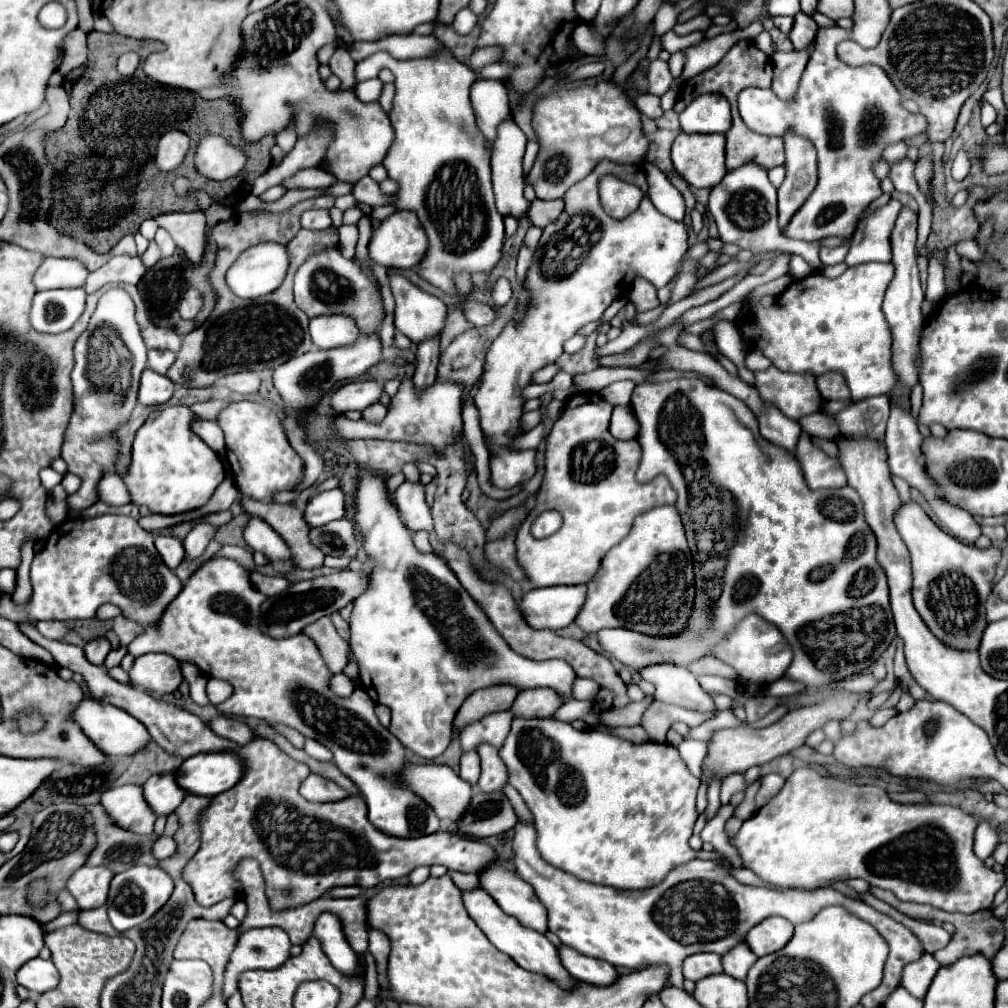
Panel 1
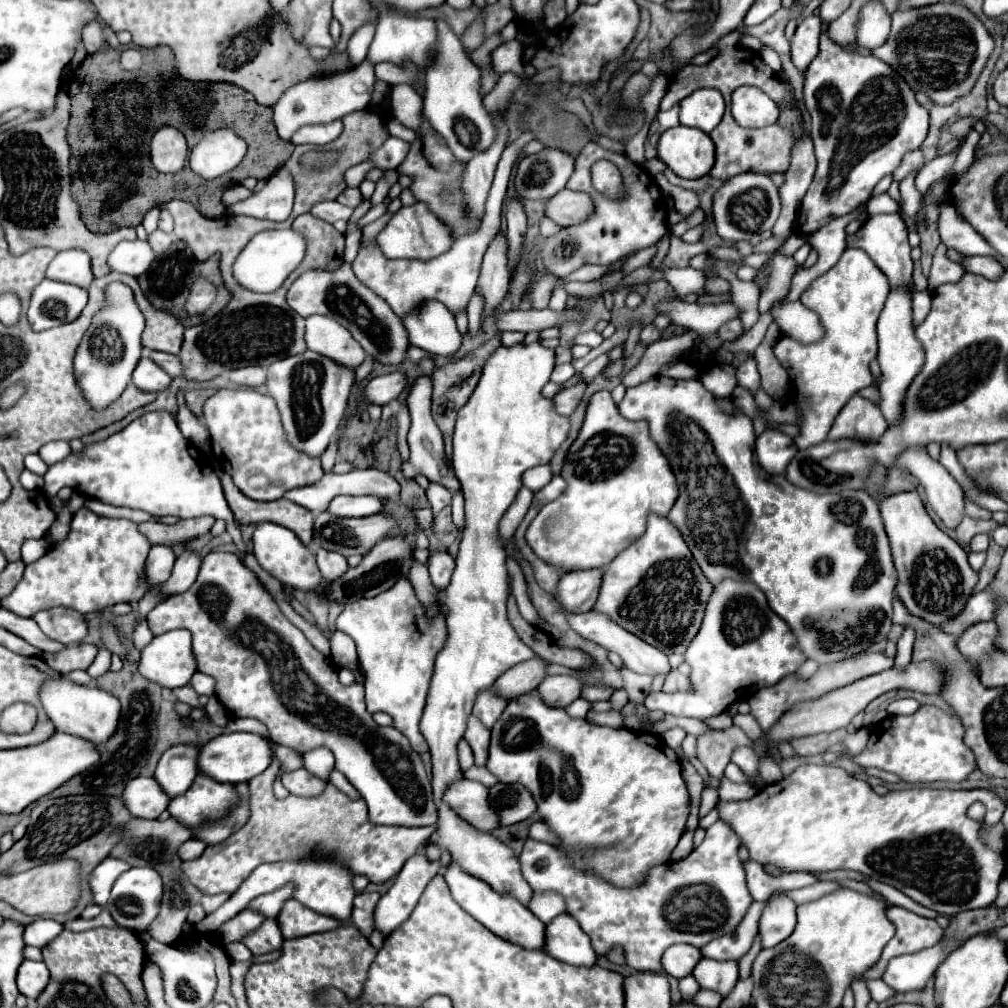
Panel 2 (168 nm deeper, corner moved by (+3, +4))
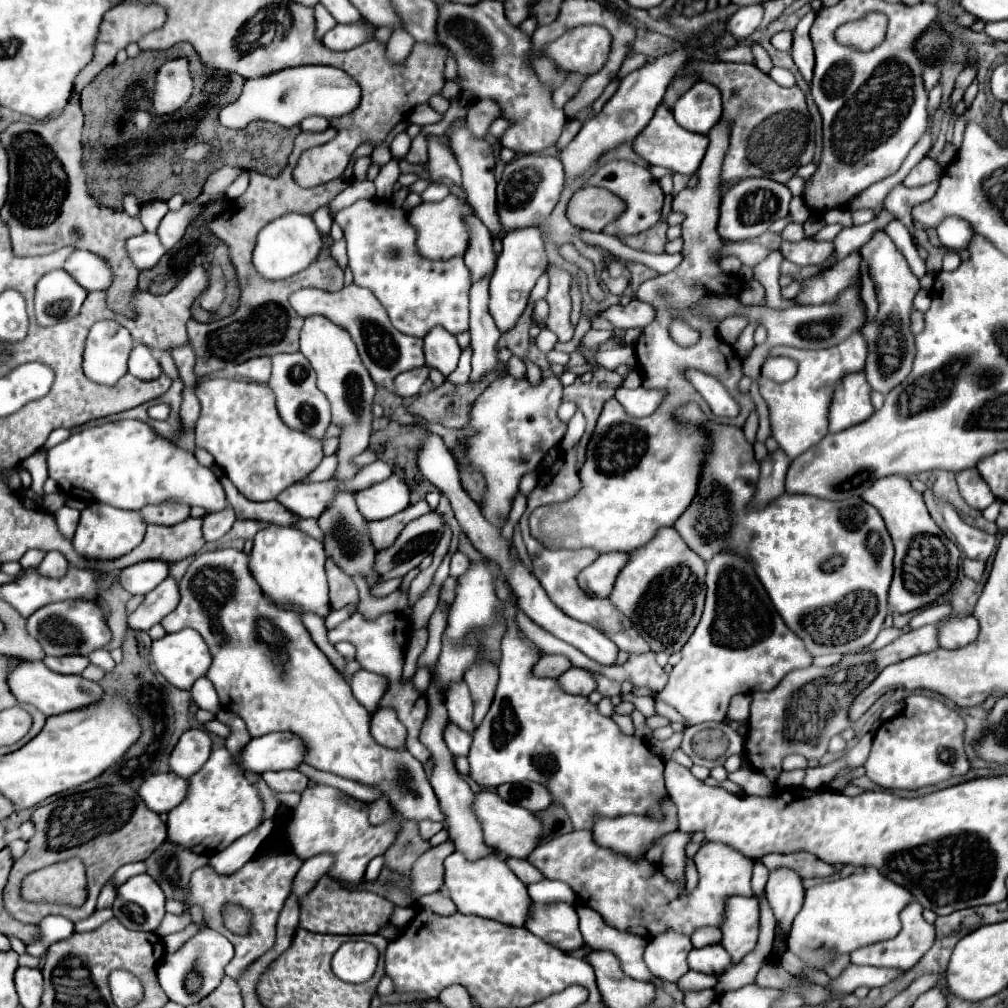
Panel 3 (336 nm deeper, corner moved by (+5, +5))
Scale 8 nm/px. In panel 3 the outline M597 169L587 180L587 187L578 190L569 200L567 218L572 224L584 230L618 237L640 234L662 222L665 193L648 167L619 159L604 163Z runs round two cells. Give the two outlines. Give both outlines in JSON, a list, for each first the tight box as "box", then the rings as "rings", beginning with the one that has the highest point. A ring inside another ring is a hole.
[{"box":[587,160,665,237],"rings":[[[616,160],[599,166],[596,173],[588,180],[587,185],[602,187],[616,194],[626,204],[625,211],[617,221],[605,226],[603,233],[618,237],[618,235],[635,235],[652,228],[662,222],[662,207],[664,206],[665,193],[660,187],[659,180],[653,178],[648,167],[633,163],[632,161]]]},{"box":[567,185,626,232],"rings":[[[587,185],[571,197],[567,218],[572,224],[592,232],[603,232],[605,226],[617,221],[626,208],[619,196],[597,186]]]}]

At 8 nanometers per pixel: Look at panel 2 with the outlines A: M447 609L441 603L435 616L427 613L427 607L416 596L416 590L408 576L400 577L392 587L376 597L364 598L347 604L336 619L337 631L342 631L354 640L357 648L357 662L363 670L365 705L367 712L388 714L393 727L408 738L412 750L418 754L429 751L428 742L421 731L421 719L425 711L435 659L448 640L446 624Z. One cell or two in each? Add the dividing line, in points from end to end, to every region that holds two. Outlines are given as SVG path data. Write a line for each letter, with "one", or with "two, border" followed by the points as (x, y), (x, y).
A: one

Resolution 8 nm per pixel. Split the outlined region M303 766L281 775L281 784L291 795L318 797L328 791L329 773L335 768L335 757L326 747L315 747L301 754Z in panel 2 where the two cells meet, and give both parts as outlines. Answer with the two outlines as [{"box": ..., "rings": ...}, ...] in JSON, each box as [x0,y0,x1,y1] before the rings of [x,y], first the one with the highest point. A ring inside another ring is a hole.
[{"box":[301,747,335,780],"rings":[[[315,747],[301,754],[303,767],[311,773],[324,780],[328,780],[329,773],[335,768],[335,757],[332,751],[326,747]]]},{"box":[281,766,329,798],"rings":[[[303,766],[301,769],[290,770],[281,776],[281,784],[291,795],[312,798],[328,791],[329,784],[327,780],[311,775]]]}]

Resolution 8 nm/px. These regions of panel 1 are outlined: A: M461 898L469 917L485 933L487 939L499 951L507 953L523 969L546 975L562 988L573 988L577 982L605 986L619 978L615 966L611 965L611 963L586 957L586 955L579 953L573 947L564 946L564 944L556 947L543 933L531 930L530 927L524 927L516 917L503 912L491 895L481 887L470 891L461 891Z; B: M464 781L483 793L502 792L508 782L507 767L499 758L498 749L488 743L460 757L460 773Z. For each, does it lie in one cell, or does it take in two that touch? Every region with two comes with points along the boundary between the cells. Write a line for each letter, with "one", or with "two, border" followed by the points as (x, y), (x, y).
A: two, border (556, 947), (560, 964), (578, 981)
B: two, border (476, 750), (480, 769), (476, 786)

